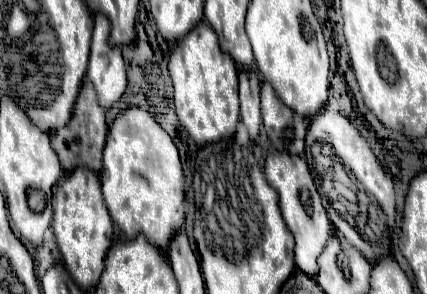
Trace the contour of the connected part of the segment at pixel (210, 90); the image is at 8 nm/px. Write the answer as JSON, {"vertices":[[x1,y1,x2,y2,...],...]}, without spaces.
{"vertices":[[200,22,182,42,178,42,170,54,168,68,174,84,174,110,190,138,202,146,234,136,240,120,238,70,232,58,220,50,216,32,208,22]]}

